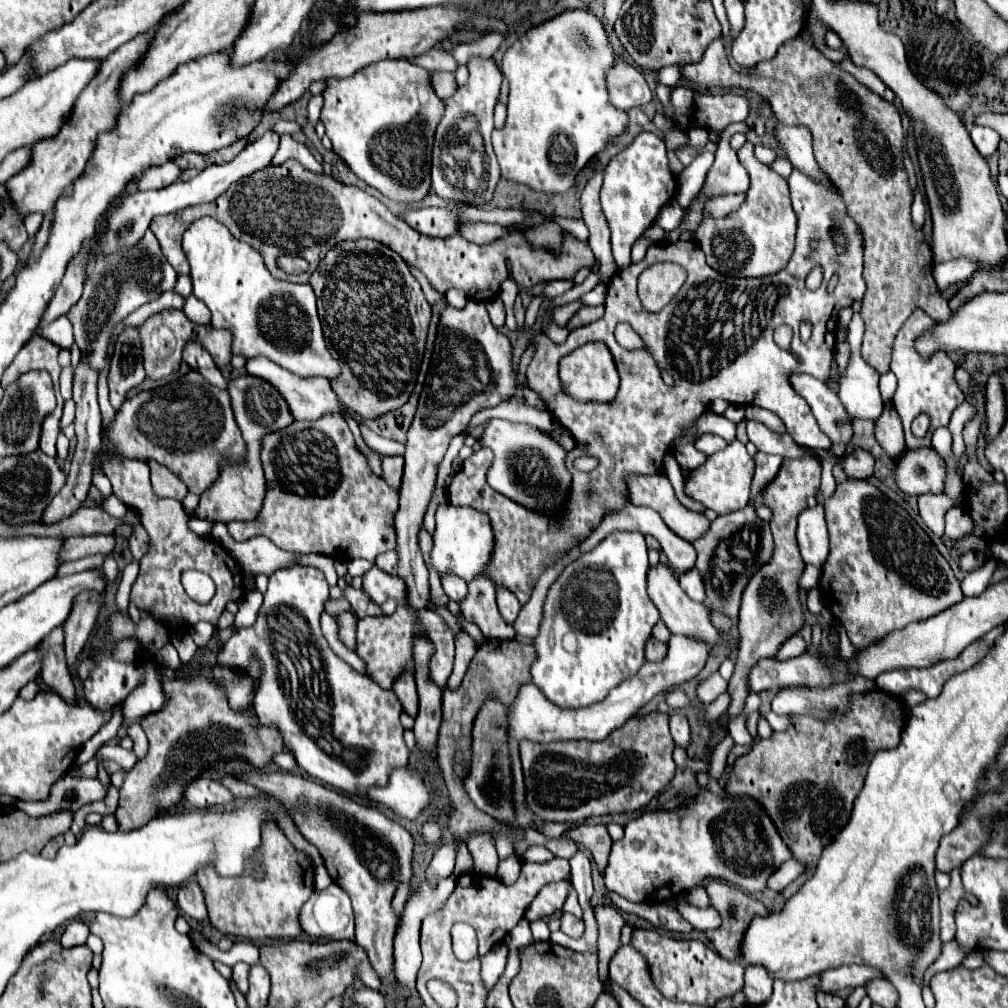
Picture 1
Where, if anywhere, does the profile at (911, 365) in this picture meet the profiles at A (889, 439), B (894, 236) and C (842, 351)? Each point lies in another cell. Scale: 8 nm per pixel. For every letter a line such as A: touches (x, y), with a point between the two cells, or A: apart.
A: touches (901, 423)
B: touches (902, 326)
C: apart

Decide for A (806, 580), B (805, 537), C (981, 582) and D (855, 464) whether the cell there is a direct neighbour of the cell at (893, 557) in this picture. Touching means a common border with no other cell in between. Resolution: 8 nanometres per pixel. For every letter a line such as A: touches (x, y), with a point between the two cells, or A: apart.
A: touches (819, 577)
B: touches (828, 536)
C: touches (961, 589)
D: touches (856, 479)

